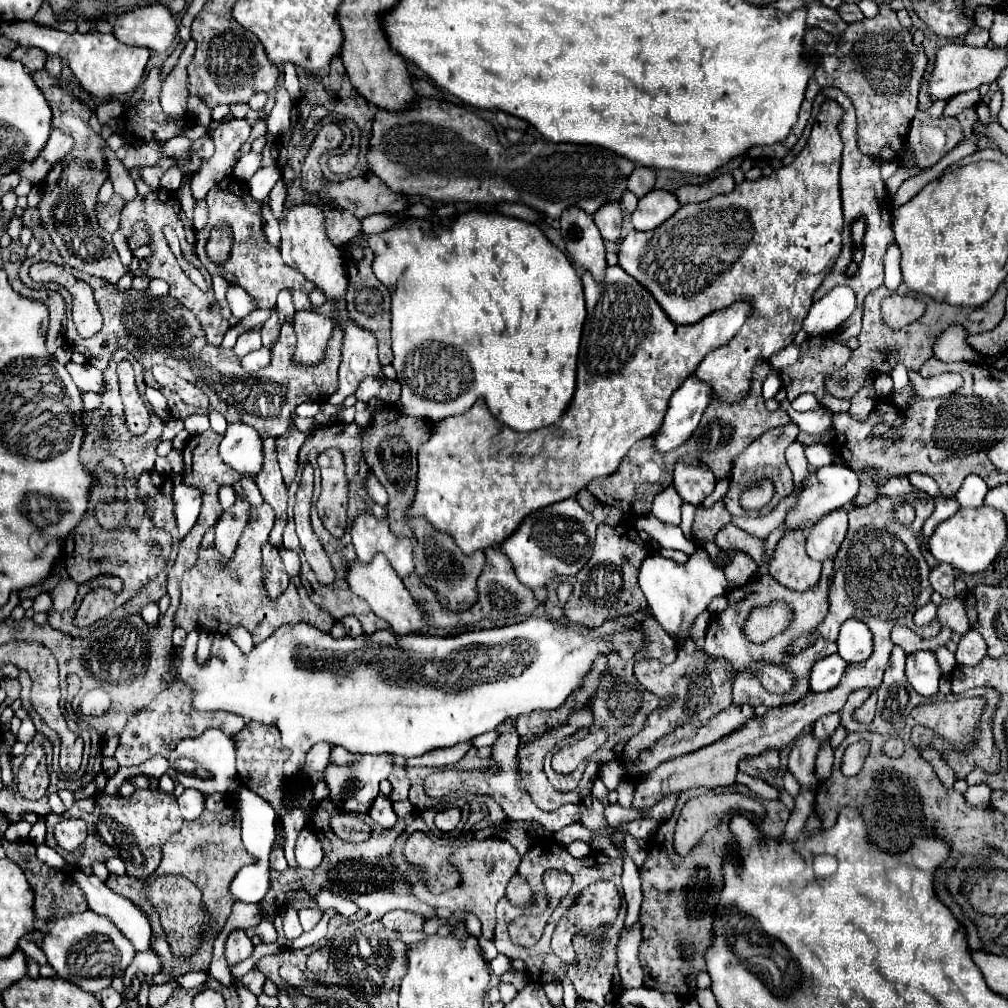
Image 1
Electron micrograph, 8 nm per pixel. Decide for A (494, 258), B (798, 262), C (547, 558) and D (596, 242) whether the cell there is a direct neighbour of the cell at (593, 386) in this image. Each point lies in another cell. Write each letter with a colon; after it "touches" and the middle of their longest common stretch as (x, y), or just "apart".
A: touches (569, 401)
B: touches (694, 322)
C: touches (532, 512)
D: touches (594, 278)

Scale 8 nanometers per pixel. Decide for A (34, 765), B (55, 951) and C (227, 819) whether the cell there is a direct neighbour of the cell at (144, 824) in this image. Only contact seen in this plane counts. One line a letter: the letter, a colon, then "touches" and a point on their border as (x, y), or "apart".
A: apart
B: apart
C: touches (163, 847)

